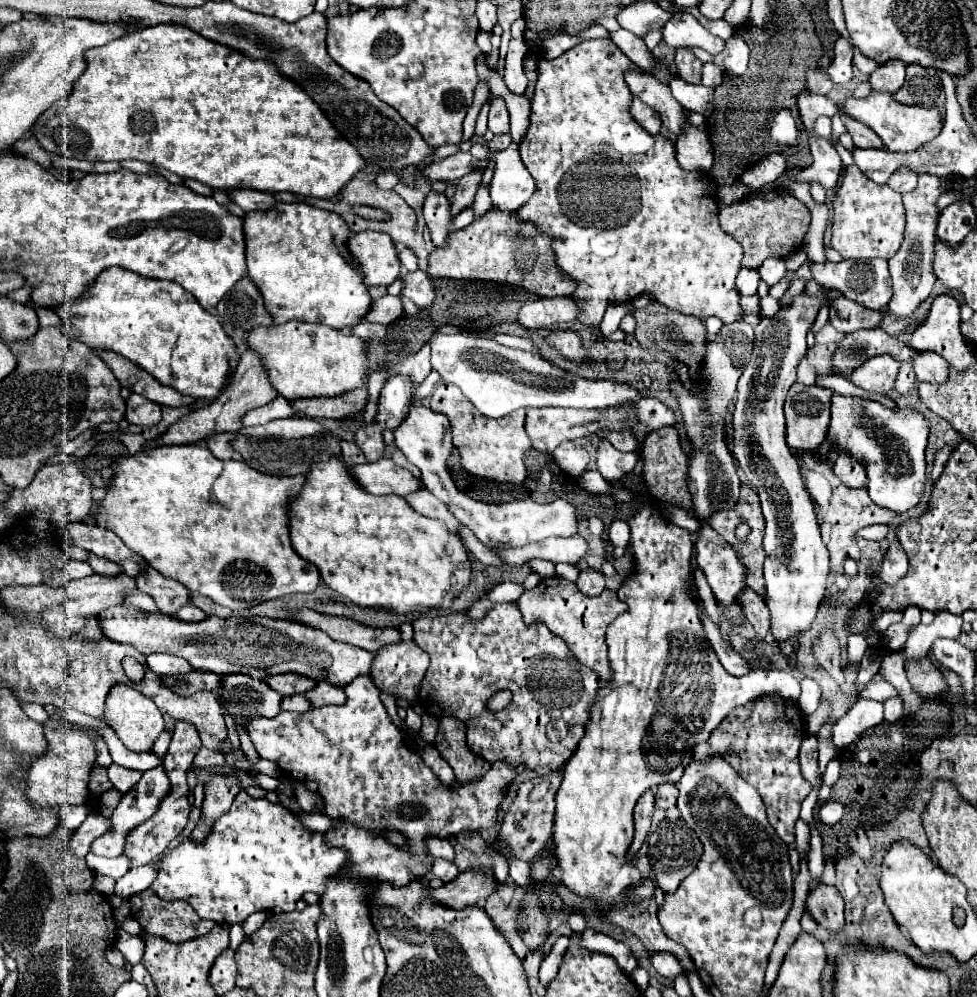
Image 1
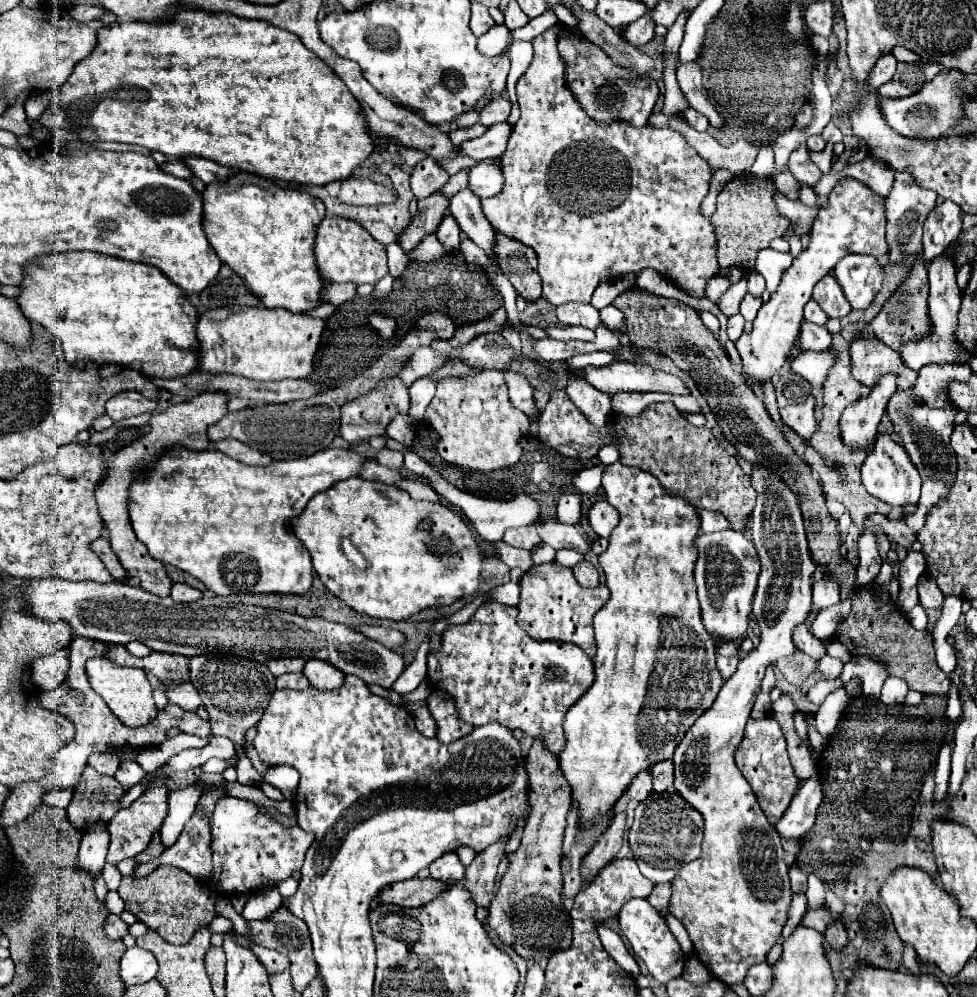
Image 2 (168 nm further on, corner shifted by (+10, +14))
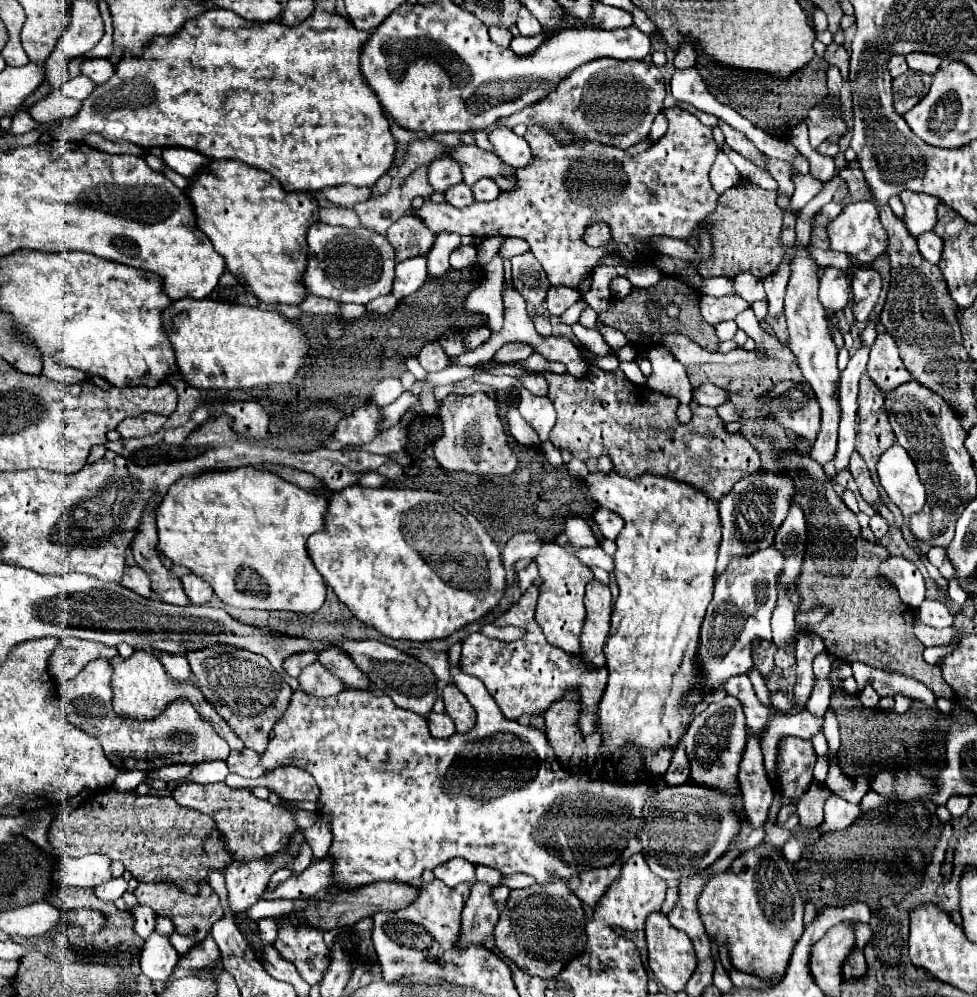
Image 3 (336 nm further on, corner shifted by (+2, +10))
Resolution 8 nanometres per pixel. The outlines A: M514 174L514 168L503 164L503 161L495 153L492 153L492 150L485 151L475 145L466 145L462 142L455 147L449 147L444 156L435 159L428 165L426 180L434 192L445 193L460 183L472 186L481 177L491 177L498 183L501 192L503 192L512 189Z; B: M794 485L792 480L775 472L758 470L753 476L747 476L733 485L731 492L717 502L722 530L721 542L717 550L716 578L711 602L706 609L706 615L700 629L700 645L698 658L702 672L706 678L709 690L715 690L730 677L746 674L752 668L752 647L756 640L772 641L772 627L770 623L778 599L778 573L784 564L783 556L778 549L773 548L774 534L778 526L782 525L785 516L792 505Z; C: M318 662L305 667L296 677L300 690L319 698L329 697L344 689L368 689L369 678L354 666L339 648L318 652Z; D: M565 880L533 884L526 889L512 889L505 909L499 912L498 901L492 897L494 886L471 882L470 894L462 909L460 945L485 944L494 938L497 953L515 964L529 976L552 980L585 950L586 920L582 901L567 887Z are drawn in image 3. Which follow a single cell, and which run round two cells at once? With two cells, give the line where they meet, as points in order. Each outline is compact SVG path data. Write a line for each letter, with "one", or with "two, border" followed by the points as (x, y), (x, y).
A: two, border (445, 155), (450, 156), (459, 166), (464, 182)
B: two, border (772, 546), (758, 548), (745, 554), (733, 554), (722, 571), (716, 574)
C: two, border (317, 663), (326, 668), (344, 688)
D: two, border (500, 912), (492, 928), (493, 937)

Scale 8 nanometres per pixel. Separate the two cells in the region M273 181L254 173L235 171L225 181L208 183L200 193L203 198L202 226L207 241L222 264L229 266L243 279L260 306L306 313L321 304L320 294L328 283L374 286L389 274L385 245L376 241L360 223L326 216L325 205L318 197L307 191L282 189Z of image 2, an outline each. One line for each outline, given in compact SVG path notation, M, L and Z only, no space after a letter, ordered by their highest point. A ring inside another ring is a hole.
M235 171L225 181L208 183L200 193L203 198L203 231L222 264L229 266L243 279L260 306L306 313L321 304L320 294L326 286L317 274L314 256L315 232L318 223L326 216L326 208L321 199L307 191L282 189L273 181L254 173Z
M325 216L317 225L314 241L315 266L326 284L354 283L376 285L389 274L385 245L376 241L360 223L336 216Z

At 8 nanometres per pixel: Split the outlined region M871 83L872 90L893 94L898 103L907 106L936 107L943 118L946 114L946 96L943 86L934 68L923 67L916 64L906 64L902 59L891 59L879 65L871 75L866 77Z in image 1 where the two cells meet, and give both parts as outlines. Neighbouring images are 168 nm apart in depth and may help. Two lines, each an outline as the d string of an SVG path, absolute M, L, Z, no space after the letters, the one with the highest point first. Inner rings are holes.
M902 59L883 62L866 78L871 83L872 90L894 94L905 81L906 63Z
M906 64L905 81L893 98L907 106L936 107L942 118L946 114L946 96L934 68Z

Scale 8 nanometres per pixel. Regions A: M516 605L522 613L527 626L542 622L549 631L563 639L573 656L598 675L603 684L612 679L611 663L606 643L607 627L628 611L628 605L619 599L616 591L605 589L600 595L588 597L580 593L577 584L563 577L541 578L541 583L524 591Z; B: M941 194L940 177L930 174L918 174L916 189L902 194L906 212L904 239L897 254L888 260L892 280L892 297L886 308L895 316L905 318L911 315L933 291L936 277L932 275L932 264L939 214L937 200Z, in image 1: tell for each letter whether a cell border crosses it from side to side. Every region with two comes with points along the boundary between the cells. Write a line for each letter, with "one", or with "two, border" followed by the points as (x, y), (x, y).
A: one
B: one

